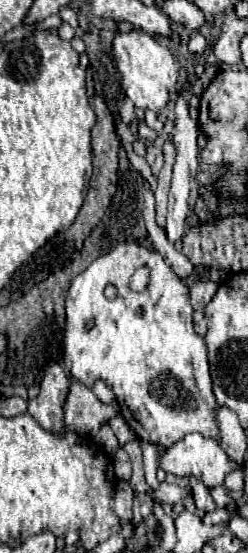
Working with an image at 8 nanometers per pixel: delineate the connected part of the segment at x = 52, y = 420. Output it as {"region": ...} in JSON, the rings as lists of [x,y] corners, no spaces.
{"region":[[[52,363],[42,379],[42,389],[36,399],[28,403],[28,413],[36,419],[36,423],[50,431],[62,435],[66,431],[64,425],[64,401],[68,395],[68,377],[58,363]]]}

